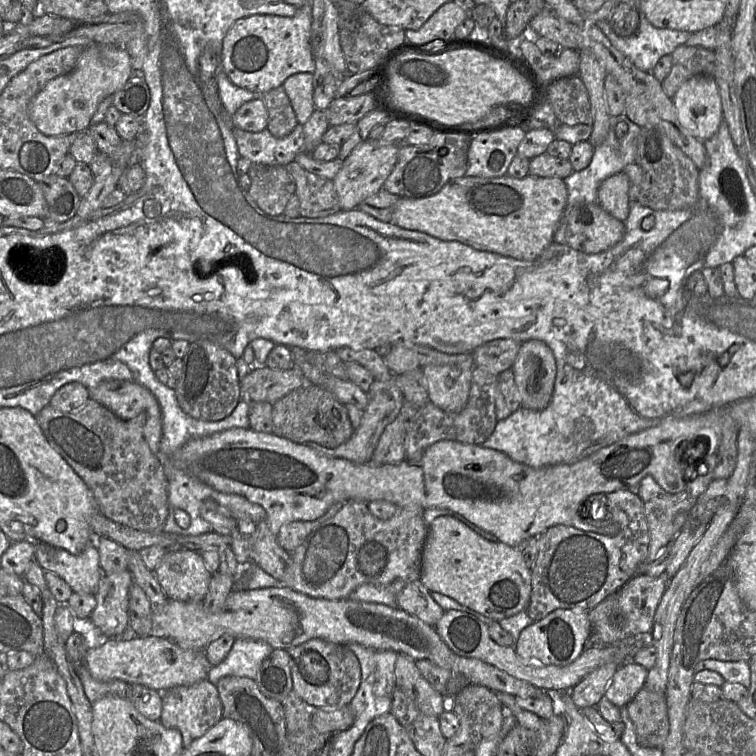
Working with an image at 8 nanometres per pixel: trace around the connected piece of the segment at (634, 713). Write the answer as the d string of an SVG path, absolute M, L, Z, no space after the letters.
M642 688L627 705L638 745L661 749L669 734L666 696Z

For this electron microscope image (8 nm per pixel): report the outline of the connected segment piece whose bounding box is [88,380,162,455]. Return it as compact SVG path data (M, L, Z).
M106 380L88 391L89 399L110 410L121 420L143 414L143 437L155 455L160 451L162 416L157 399L145 387L128 381Z

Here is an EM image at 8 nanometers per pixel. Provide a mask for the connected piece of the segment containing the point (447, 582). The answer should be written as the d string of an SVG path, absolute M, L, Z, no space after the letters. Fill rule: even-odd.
M439 517L428 526L422 549L420 579L430 593L443 594L495 622L525 611L531 594L531 570L516 547L491 542L452 517Z

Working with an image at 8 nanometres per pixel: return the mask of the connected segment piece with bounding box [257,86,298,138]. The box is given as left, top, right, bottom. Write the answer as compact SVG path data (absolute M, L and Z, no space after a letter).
M280 86L257 97L263 100L267 109L266 129L276 138L289 135L298 121L284 88Z

